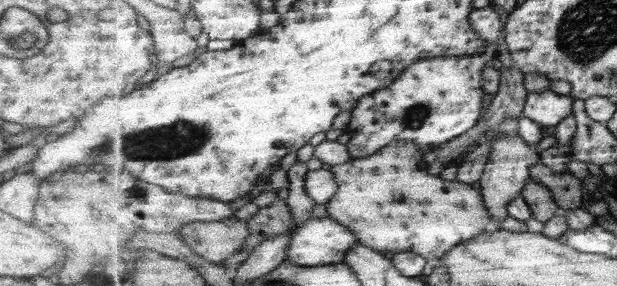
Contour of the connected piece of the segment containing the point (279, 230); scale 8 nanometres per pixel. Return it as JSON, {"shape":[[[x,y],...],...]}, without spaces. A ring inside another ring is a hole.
{"shape":[[[275,197],[271,205],[259,209],[259,213],[247,221],[252,234],[246,241],[247,251],[253,251],[263,240],[288,232],[294,225],[294,217],[287,201]]]}

